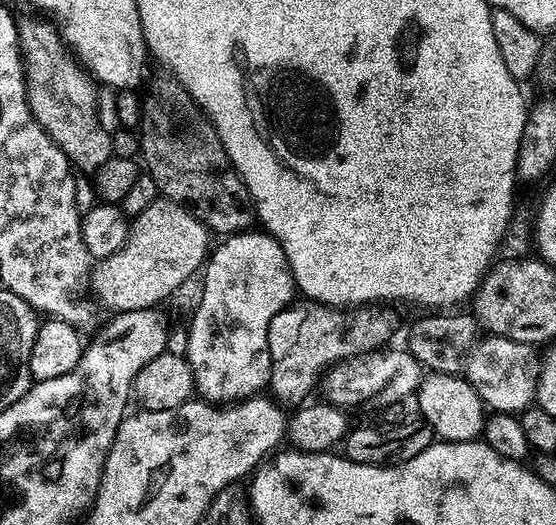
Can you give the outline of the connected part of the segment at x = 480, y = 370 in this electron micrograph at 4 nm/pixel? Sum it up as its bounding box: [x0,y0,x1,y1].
[463,338,537,415]

